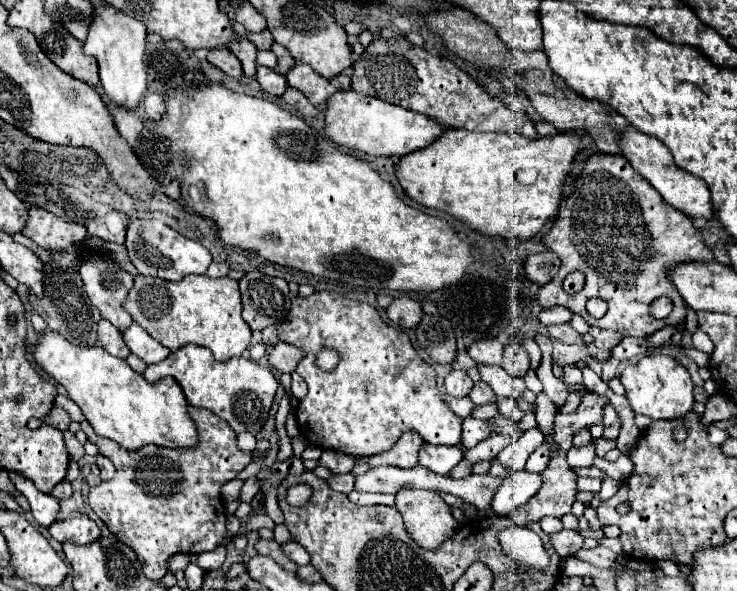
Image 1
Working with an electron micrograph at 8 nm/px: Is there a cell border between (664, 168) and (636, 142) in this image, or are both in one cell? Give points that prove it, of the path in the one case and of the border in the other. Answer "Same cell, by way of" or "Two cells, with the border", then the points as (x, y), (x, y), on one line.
Same cell, by way of (647, 158)

